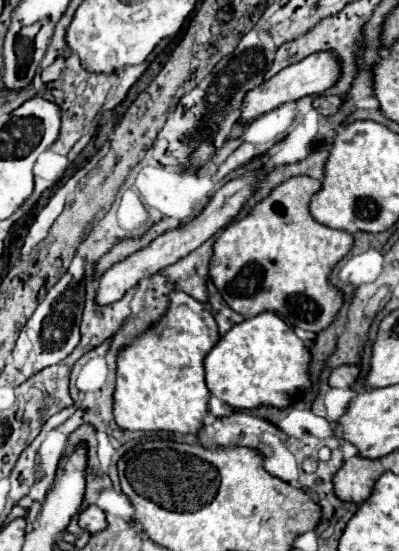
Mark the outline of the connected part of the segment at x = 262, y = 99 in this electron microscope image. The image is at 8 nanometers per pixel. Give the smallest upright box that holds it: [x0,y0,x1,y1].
[238,51,340,125]

